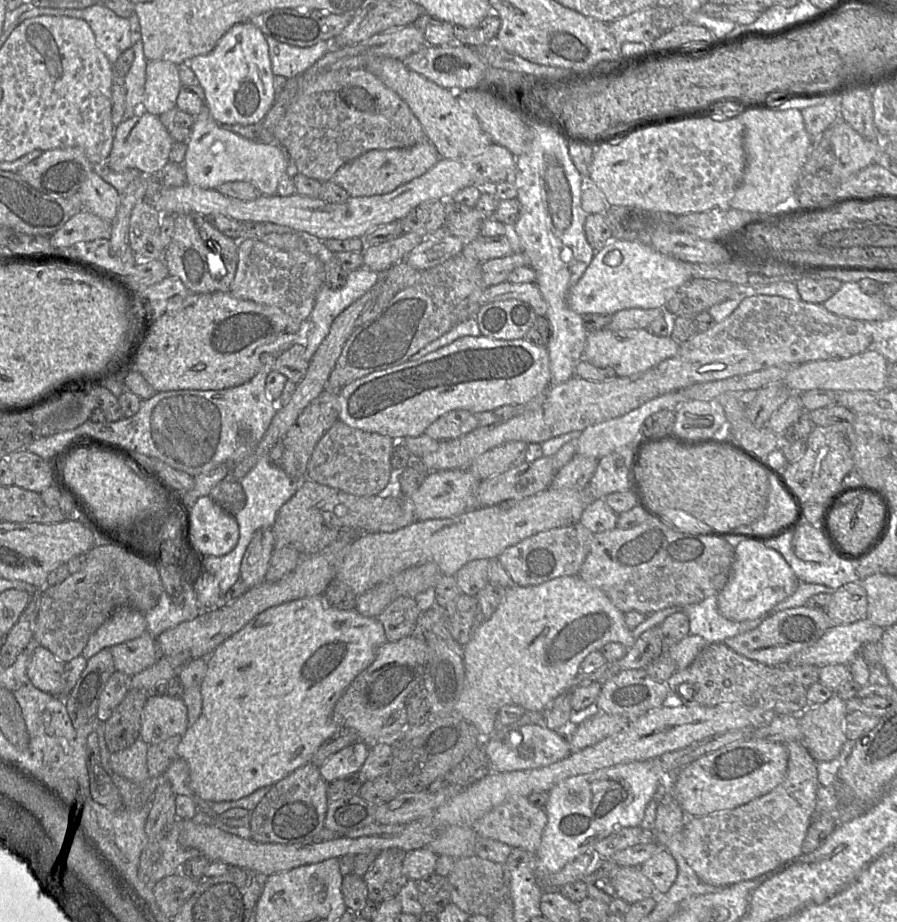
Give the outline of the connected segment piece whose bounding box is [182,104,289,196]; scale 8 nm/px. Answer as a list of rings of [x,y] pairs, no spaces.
[[[205,104],[190,128],[182,164],[189,185],[216,189],[224,182],[244,181],[254,185],[261,195],[272,196],[280,178],[288,172],[289,158],[274,145],[255,142],[219,127]]]

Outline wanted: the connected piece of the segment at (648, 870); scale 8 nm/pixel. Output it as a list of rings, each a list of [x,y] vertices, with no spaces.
[[[661,848],[640,866],[640,870],[653,883],[656,895],[663,895],[676,880],[678,867],[671,853]]]

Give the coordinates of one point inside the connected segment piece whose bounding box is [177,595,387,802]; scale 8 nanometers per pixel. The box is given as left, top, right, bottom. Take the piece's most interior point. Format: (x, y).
(270, 689)

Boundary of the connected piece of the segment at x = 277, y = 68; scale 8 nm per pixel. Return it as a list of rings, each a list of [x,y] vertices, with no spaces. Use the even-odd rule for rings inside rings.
[[[270,36],[265,39],[272,73],[287,79],[303,73],[330,50],[330,41],[320,41],[311,47],[302,48],[279,42]]]

